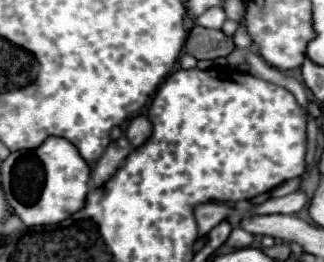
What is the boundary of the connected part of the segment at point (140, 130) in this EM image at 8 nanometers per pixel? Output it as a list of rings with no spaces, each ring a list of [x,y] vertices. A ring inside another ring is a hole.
[[[135,116],[127,128],[127,138],[129,142],[139,148],[149,136],[151,136],[151,122],[147,120],[147,116]]]

